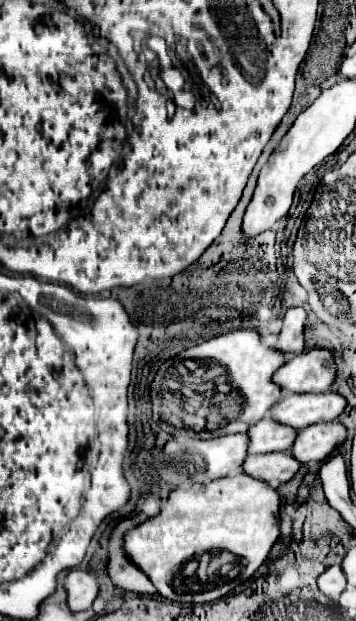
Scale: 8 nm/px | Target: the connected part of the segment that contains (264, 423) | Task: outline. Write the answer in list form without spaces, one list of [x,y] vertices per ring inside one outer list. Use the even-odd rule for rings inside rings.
[[[271,416],[259,420],[249,428],[249,454],[265,454],[275,450],[291,450],[297,430],[285,424],[277,424]]]

